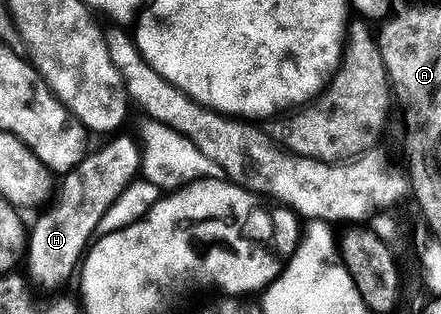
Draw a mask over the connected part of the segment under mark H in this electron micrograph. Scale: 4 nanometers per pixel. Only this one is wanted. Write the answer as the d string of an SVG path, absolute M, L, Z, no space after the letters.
M116 134L104 147L88 150L82 161L58 180L48 211L40 210L35 224L30 224L25 239L25 263L32 284L59 287L71 274L76 274L81 260L92 242L97 221L105 217L105 209L121 197L129 184L136 182L143 165L143 148L134 134Z

